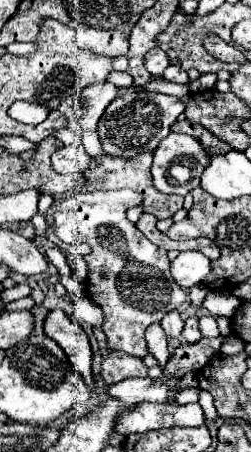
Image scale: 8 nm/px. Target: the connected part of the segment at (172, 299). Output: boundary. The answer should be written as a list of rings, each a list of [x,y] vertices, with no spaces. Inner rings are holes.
[[[109,190],[109,192],[71,192],[67,194],[55,212],[55,234],[63,242],[79,242],[89,244],[91,254],[85,256],[89,266],[89,278],[87,278],[87,290],[85,294],[103,308],[105,322],[103,332],[107,336],[109,348],[123,350],[131,356],[145,356],[147,354],[147,342],[145,342],[145,330],[153,322],[161,322],[161,318],[173,310],[179,310],[179,306],[187,300],[187,294],[171,276],[171,260],[167,258],[167,250],[155,246],[149,242],[143,232],[137,230],[133,222],[127,220],[125,212],[129,206],[139,206],[141,196],[133,190]]]

